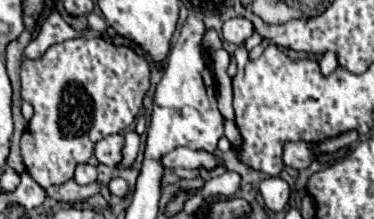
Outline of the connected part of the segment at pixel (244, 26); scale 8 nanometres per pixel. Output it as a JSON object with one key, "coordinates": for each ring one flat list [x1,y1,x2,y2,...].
{"coordinates":[[242,16,226,20,222,26,223,39,236,44,236,46,242,46,252,34,254,34,252,22,242,18]]}

